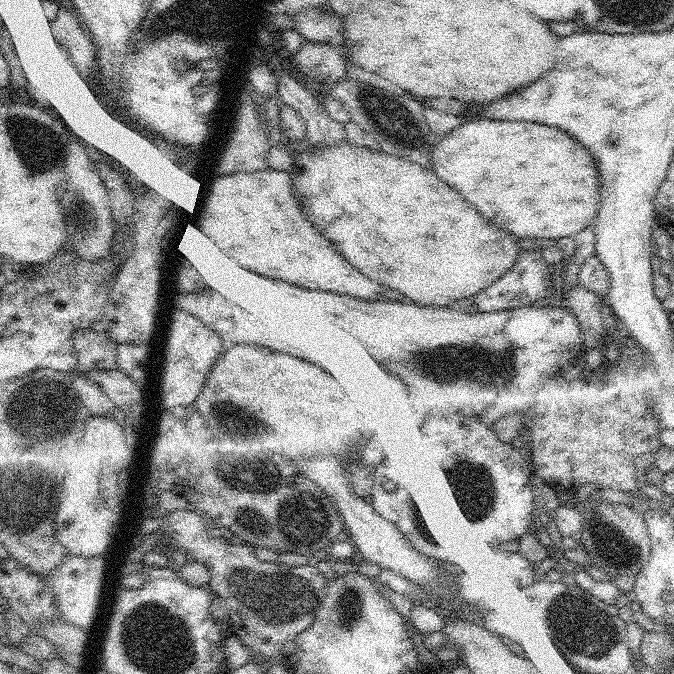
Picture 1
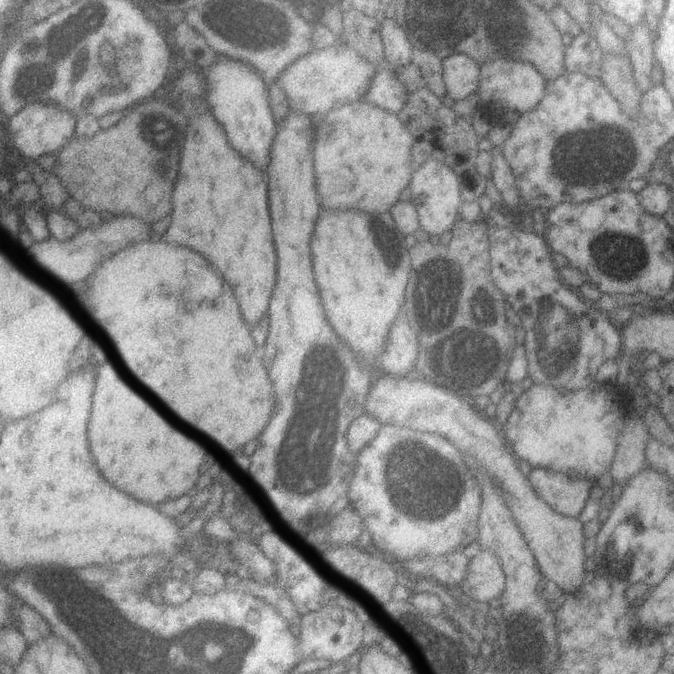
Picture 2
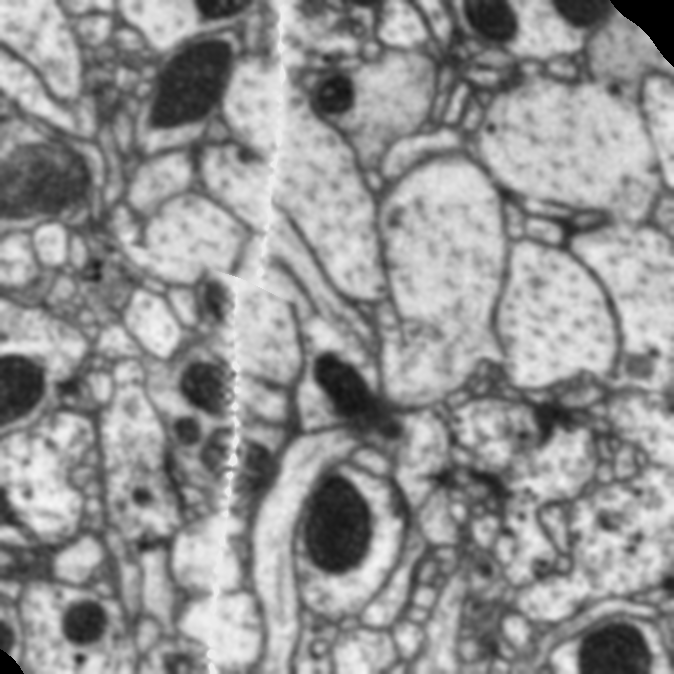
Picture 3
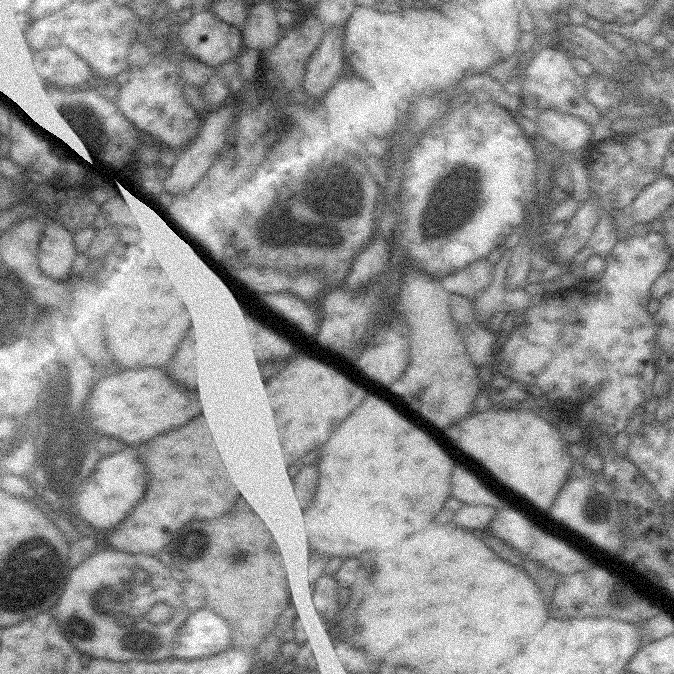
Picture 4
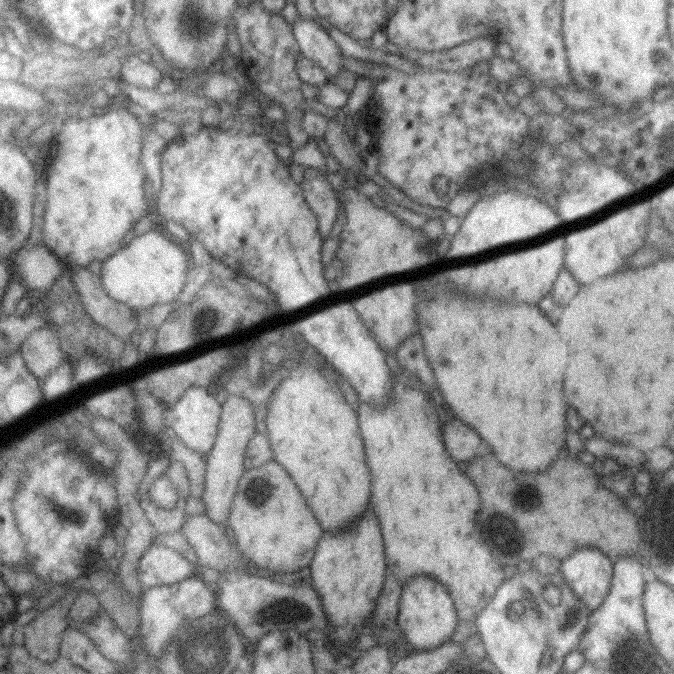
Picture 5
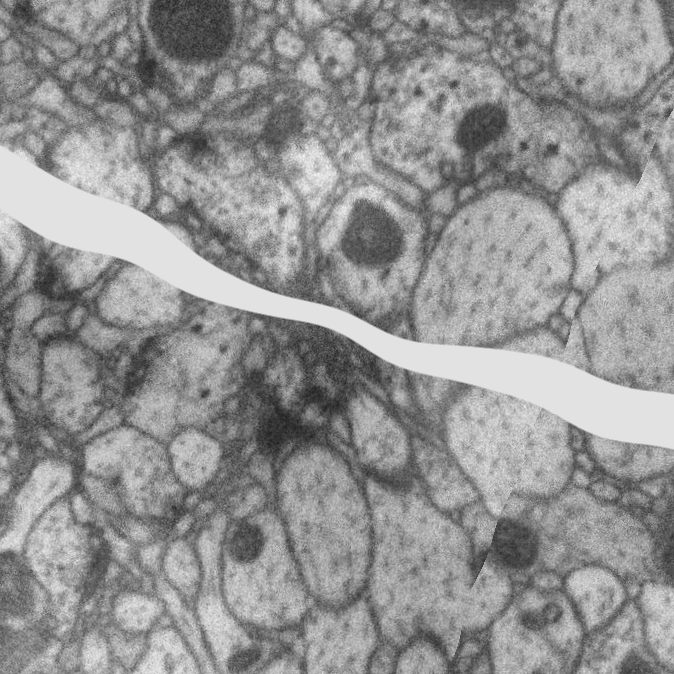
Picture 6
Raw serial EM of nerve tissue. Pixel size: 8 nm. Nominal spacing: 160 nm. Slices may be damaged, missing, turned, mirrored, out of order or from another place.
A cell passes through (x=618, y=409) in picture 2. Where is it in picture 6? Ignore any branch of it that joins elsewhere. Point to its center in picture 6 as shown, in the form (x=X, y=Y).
(x=143, y=295)

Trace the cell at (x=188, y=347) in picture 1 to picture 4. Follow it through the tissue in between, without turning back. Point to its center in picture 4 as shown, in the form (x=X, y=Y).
(x=149, y=314)

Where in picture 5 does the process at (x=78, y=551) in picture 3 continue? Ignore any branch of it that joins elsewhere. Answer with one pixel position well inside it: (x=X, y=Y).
(x=42, y=352)

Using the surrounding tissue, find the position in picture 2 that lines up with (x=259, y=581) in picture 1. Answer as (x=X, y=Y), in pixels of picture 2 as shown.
(x=550, y=332)

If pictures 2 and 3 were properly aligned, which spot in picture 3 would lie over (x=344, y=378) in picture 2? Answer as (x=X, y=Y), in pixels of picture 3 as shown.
(x=329, y=414)

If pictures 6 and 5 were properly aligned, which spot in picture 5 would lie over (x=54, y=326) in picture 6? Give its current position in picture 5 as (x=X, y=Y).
(x=75, y=299)

